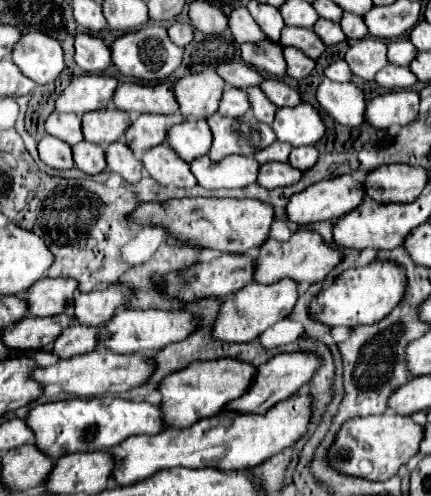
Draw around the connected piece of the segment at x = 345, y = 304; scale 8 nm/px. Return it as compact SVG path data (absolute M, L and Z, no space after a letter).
M371 262L361 268L345 270L335 282L323 290L311 304L311 316L329 326L361 326L383 320L403 300L407 290L407 274L395 262Z

